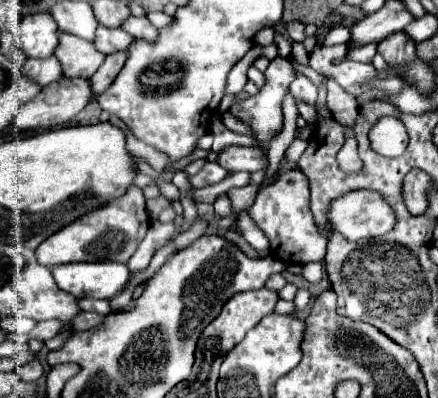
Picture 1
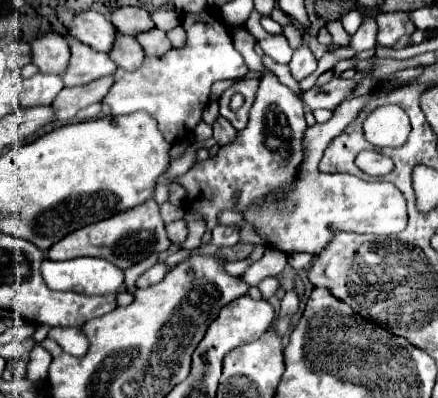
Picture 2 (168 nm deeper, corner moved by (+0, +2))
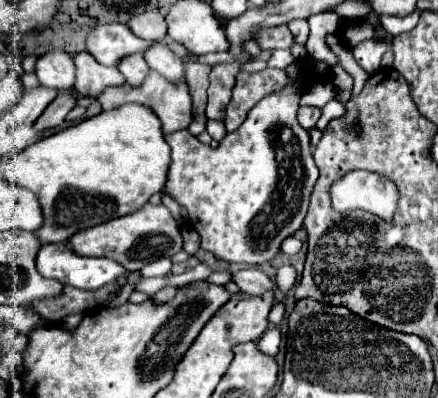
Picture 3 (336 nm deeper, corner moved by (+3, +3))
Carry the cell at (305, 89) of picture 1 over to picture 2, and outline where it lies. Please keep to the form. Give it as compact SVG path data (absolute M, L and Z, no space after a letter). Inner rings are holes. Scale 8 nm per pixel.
M306 45L300 47L298 51L294 51L294 57L290 61L290 71L296 81L302 81L316 71L316 57L312 55L312 51Z

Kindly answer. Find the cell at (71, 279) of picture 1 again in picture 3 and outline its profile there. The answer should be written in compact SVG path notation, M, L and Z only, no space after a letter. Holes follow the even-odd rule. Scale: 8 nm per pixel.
M67 242L61 244L45 244L37 254L37 272L45 278L55 278L61 284L69 284L81 290L97 290L105 284L117 282L119 276L125 276L127 270L109 258L85 258L71 250Z

